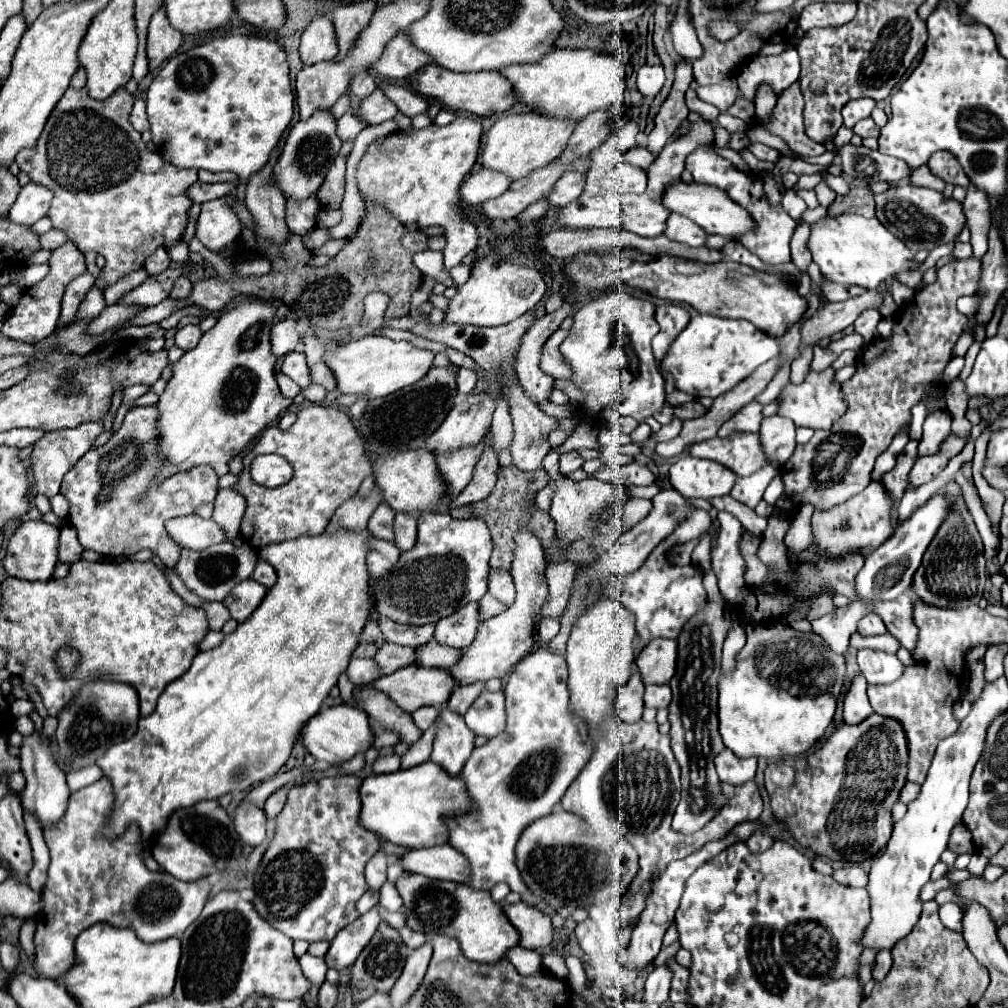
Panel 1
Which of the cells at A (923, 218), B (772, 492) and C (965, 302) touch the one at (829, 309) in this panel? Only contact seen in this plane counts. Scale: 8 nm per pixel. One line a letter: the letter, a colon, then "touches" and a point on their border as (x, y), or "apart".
A: apart
B: apart
C: apart

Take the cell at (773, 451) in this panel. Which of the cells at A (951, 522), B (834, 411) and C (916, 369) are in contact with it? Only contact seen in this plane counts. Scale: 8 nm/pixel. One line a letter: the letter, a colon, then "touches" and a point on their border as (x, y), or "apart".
A: apart
B: touches (788, 418)
C: touches (790, 457)

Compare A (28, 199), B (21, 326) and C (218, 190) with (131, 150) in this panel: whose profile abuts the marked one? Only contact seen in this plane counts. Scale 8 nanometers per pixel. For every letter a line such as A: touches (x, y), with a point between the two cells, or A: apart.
A: touches (46, 188)
B: touches (76, 245)
C: touches (187, 192)

